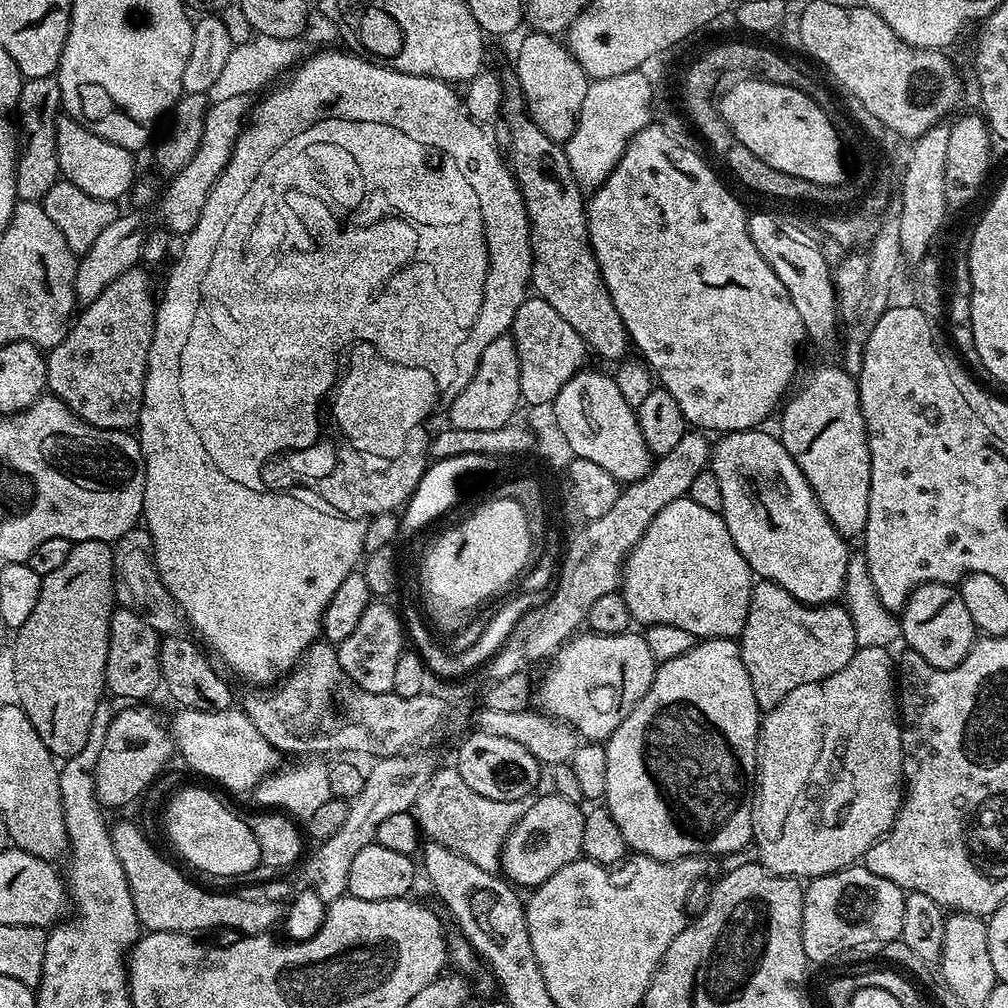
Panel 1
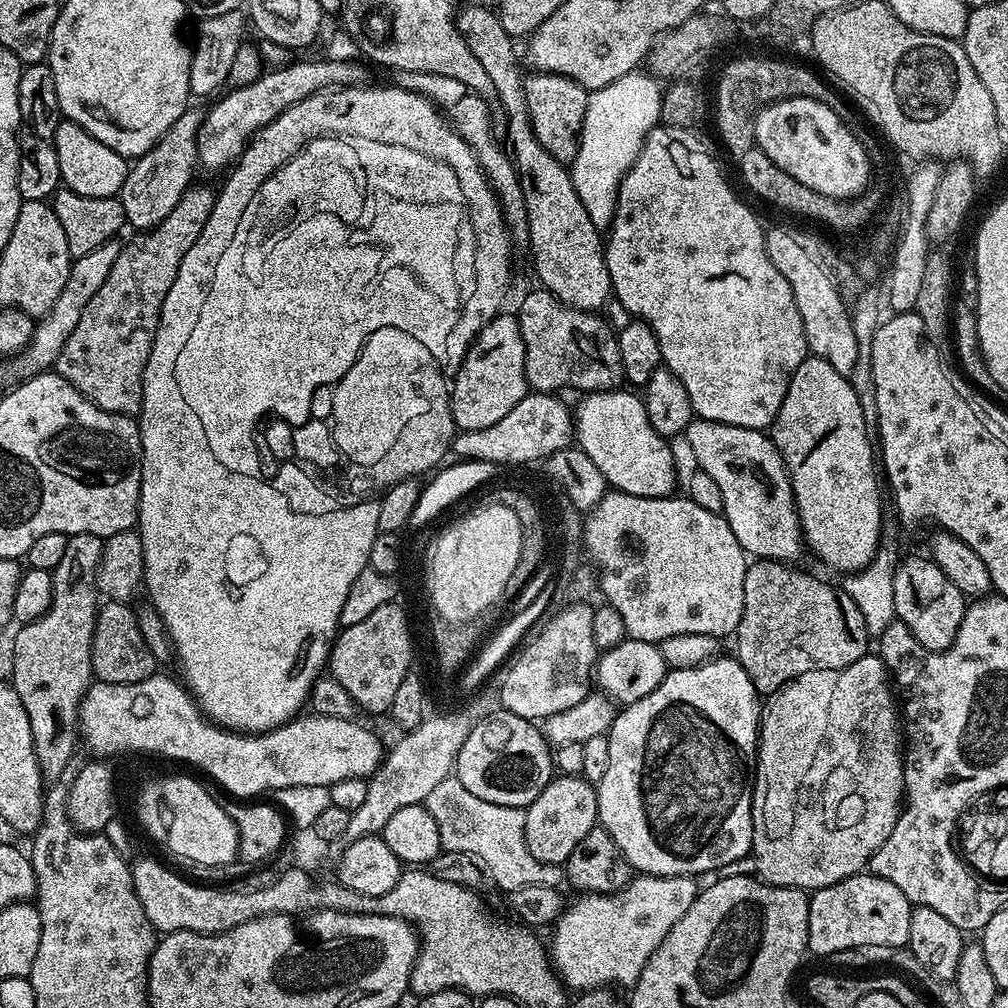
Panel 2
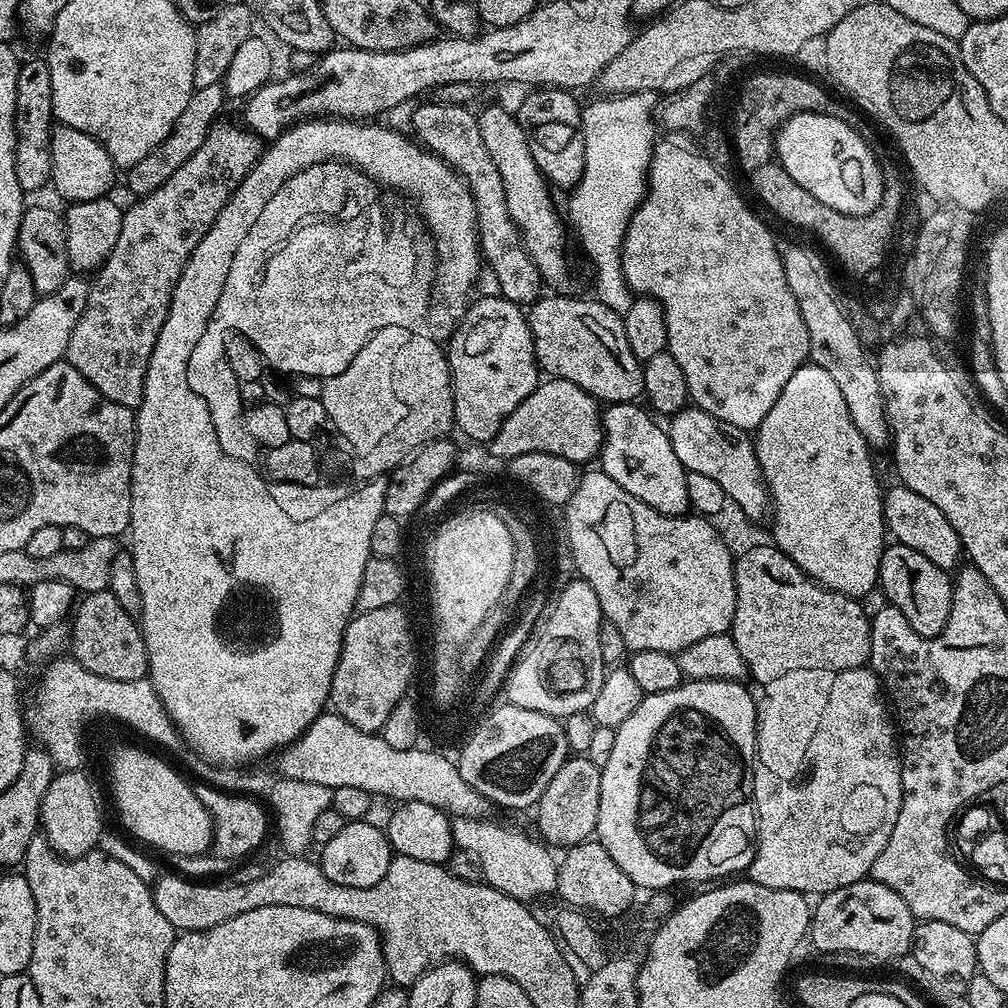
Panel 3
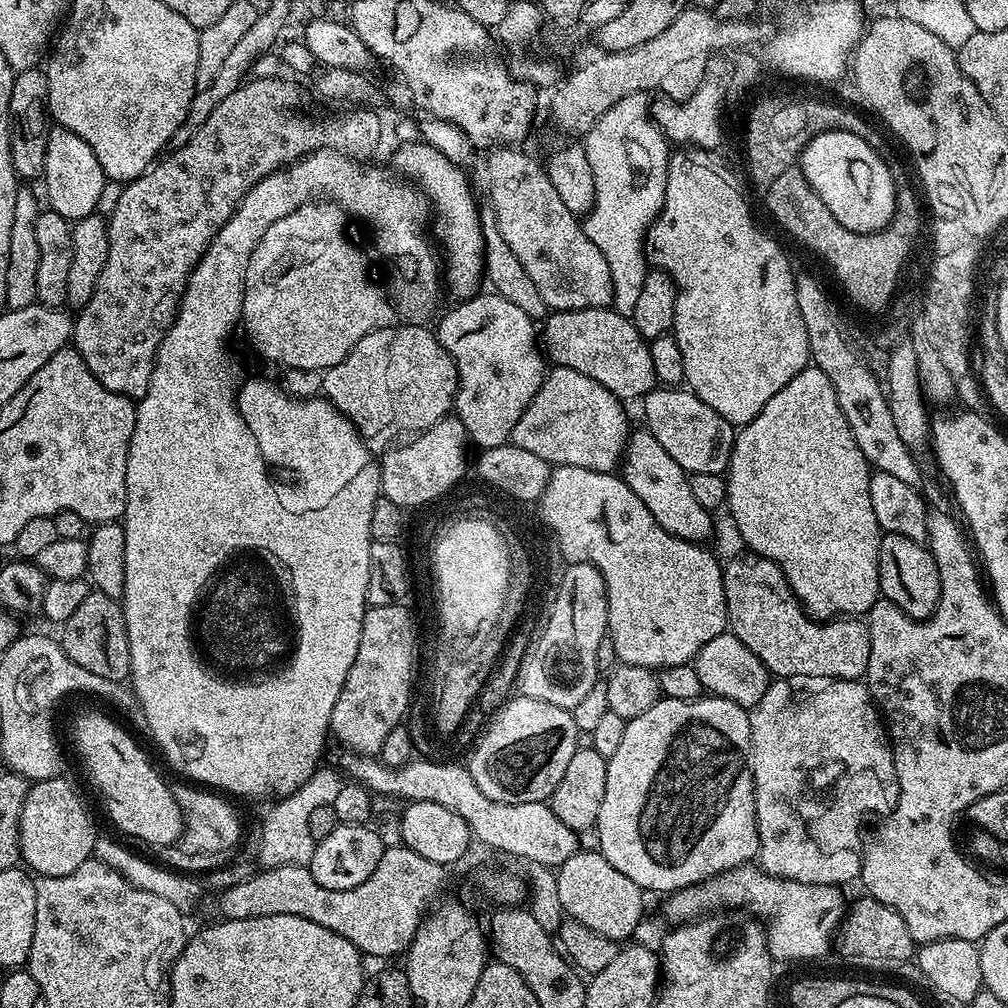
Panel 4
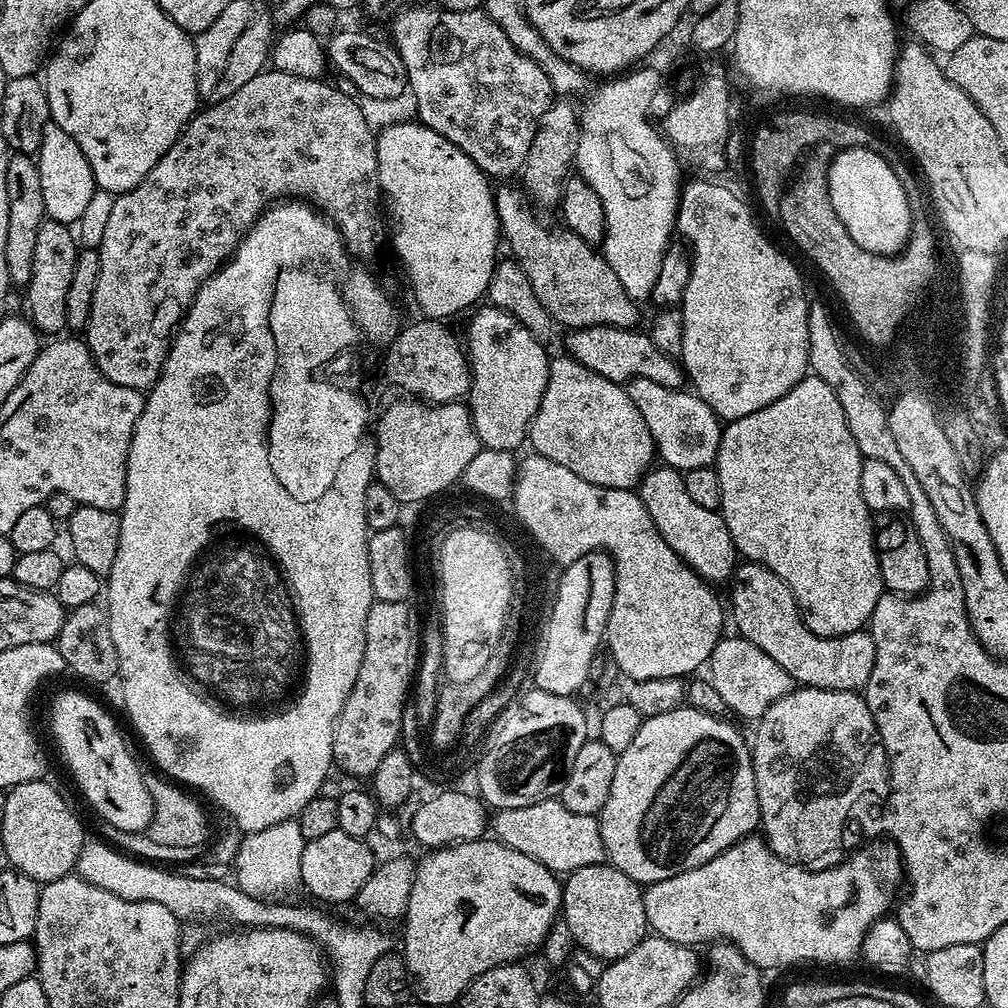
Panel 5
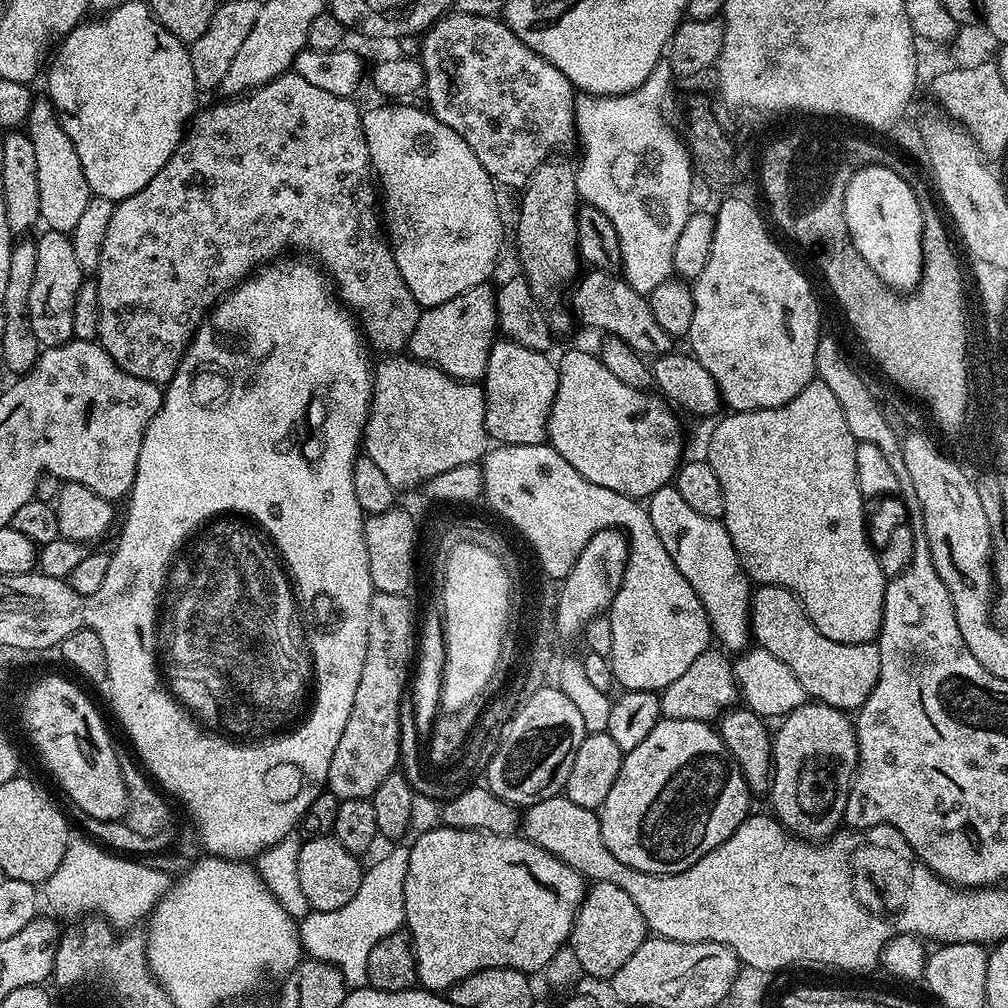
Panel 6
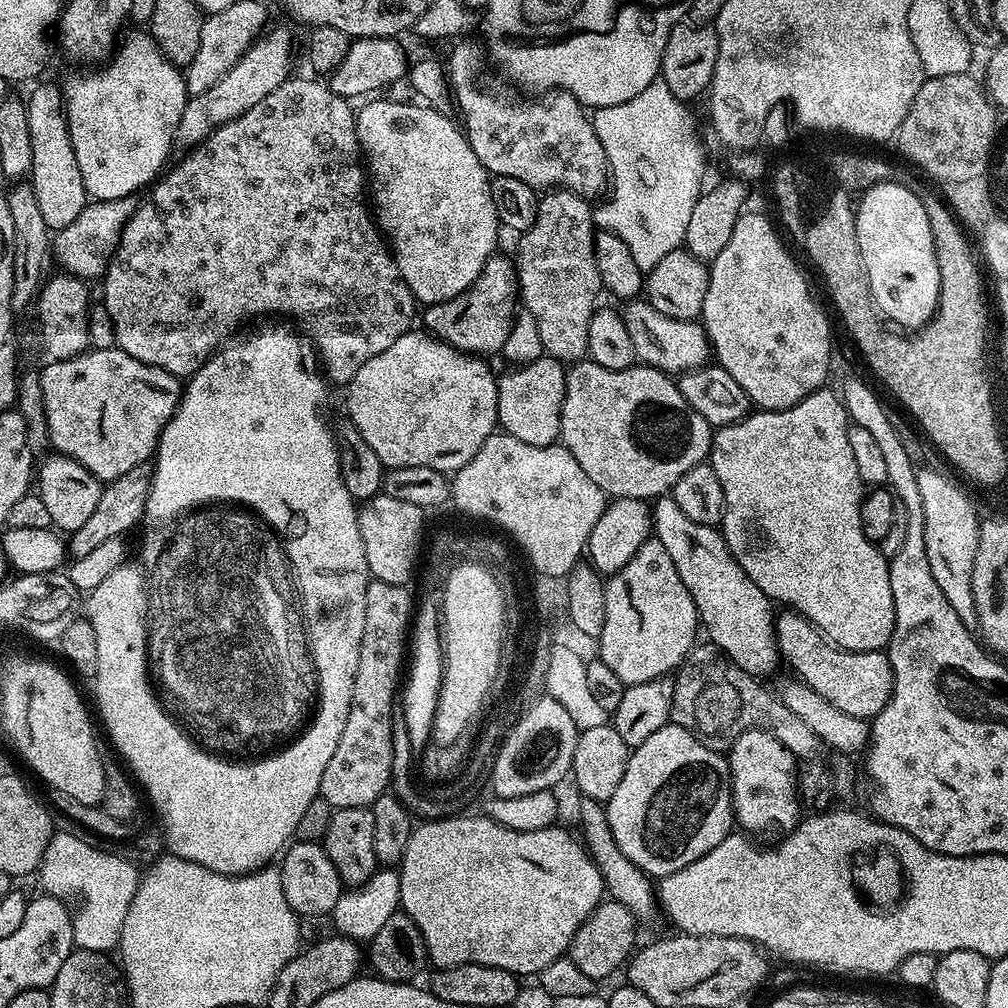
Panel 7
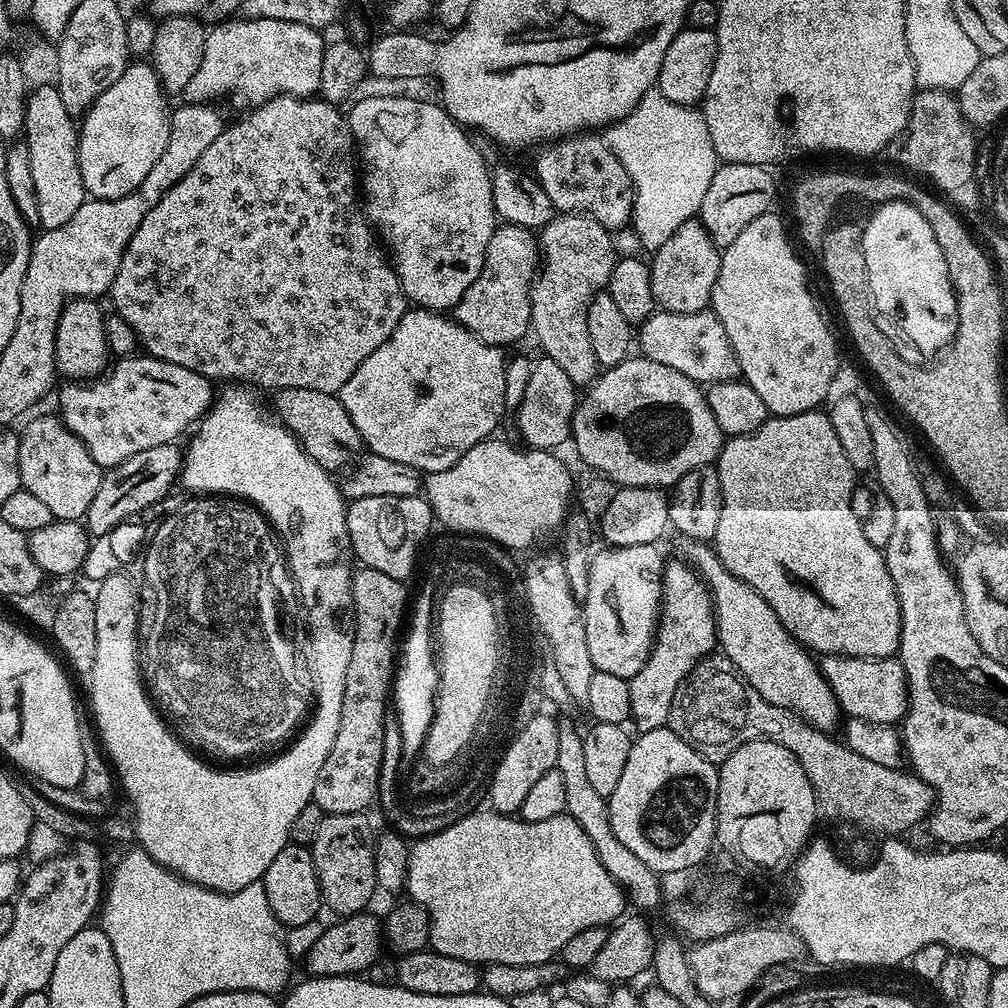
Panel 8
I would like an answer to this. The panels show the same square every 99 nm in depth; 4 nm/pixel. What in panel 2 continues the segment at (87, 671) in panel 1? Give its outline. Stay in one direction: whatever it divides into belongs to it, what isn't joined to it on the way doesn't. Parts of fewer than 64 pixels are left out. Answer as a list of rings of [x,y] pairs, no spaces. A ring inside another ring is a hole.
[[[74,534],[69,536],[66,542],[66,551],[62,562],[58,562],[52,574],[54,582],[54,590],[52,591],[52,601],[46,610],[46,614],[42,614],[40,620],[35,620],[33,624],[26,624],[17,627],[16,637],[12,640],[12,676],[10,682],[14,686],[14,690],[18,690],[18,698],[22,698],[22,706],[26,706],[26,718],[30,718],[30,730],[34,734],[34,750],[36,757],[40,763],[40,773],[44,775],[45,781],[55,782],[59,780],[60,775],[66,770],[68,764],[73,763],[72,755],[76,752],[76,740],[78,744],[78,725],[80,723],[80,700],[84,693],[87,692],[89,686],[94,683],[92,674],[92,643],[94,642],[94,626],[96,625],[96,613],[98,611],[98,592],[96,587],[96,568],[100,565],[102,558],[102,550],[104,549],[105,537],[95,536],[94,534]]]

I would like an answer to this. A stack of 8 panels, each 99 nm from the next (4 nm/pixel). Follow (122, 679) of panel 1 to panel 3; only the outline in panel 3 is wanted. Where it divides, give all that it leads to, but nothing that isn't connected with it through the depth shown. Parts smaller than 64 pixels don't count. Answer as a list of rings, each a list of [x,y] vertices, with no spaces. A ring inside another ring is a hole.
[[[107,590],[89,592],[75,605],[70,616],[70,656],[86,670],[90,670],[90,674],[98,674],[102,678],[114,678],[118,682],[143,680],[148,674],[146,642],[140,633],[137,617],[126,614],[126,610],[122,610],[122,605],[118,603],[118,598],[114,598],[114,594]]]

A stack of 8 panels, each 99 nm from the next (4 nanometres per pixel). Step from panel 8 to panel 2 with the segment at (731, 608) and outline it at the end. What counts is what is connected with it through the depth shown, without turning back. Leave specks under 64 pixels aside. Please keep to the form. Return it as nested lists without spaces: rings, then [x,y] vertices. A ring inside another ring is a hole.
[[[612,388],[608,392],[590,392],[579,397],[580,401],[574,404],[574,440],[588,457],[590,457],[594,466],[598,466],[598,470],[602,470],[602,474],[607,478],[609,485],[615,491],[625,492],[626,494],[634,494],[642,498],[663,498],[671,496],[677,491],[676,488],[676,460],[672,457],[672,448],[667,439],[658,434],[658,430],[654,430],[654,426],[650,426],[650,418],[646,418],[646,406],[643,399],[639,395],[636,396],[632,392],[624,392],[620,388]]]

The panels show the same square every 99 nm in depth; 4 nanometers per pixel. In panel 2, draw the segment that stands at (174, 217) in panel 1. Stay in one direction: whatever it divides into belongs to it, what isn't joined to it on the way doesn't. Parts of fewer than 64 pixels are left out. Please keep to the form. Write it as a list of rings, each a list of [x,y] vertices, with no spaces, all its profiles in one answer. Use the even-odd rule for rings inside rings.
[[[319,58],[320,60],[300,60],[297,64],[288,64],[285,68],[276,68],[273,72],[264,70],[259,78],[244,85],[241,88],[233,88],[225,91],[219,97],[220,101],[208,108],[204,113],[204,120],[197,134],[197,158],[199,167],[205,168],[208,172],[216,172],[219,168],[227,169],[240,159],[245,148],[248,147],[249,140],[264,128],[270,122],[274,122],[274,118],[278,118],[278,114],[282,114],[290,106],[294,106],[298,102],[302,102],[302,98],[310,98],[310,94],[315,92],[323,92],[330,88],[351,88],[360,86],[365,83],[363,63],[347,60],[346,62],[338,62],[337,60],[329,60],[327,58]]]

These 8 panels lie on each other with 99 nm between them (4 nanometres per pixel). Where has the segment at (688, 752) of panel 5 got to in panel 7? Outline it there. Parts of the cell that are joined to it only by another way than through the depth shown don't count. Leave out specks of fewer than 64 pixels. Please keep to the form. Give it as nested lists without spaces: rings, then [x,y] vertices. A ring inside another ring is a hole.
[[[671,722],[664,724],[662,730],[650,734],[650,738],[646,738],[646,742],[642,742],[642,746],[631,749],[628,765],[626,766],[626,774],[622,777],[618,790],[614,790],[614,798],[610,798],[606,802],[606,807],[608,809],[610,830],[614,834],[614,842],[618,842],[622,854],[626,854],[626,858],[630,858],[630,862],[637,864],[643,872],[648,873],[653,878],[663,878],[674,874],[678,870],[690,866],[690,862],[702,858],[702,854],[714,850],[714,846],[718,846],[718,842],[725,840],[733,831],[732,783],[730,782],[728,757],[725,753],[716,752],[714,749],[708,747],[707,744],[701,742],[690,730],[683,728],[681,724],[673,724]]]

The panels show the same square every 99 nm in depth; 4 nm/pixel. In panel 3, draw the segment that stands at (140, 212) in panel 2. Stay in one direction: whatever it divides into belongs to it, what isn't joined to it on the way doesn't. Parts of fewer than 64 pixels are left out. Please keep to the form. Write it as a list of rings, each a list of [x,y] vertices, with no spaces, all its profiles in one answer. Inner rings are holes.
[[[223,83],[195,89],[190,101],[182,110],[181,117],[175,122],[175,126],[172,127],[172,132],[167,138],[160,142],[150,154],[146,154],[141,162],[135,163],[132,168],[127,169],[127,186],[137,196],[141,196],[152,193],[163,182],[166,182],[166,179],[170,178],[174,171],[178,170],[179,166],[182,166],[183,162],[186,162],[191,154],[194,154],[194,151],[202,146],[206,134],[209,133],[212,125],[219,119],[218,114],[222,110],[224,102],[226,103],[226,95]]]

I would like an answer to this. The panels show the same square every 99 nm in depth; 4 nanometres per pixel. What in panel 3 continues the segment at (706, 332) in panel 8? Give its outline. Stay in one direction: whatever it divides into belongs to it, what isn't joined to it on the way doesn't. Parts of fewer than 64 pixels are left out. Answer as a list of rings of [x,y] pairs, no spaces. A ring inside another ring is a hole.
[[[488,104],[484,109],[479,109],[478,119],[482,142],[498,170],[498,175],[502,177],[502,187],[506,189],[506,204],[510,206],[510,218],[518,226],[524,249],[530,254],[534,266],[538,266],[541,281],[547,287],[549,284],[552,287],[549,289],[557,293],[575,293],[577,289],[575,282],[572,281],[572,264],[568,261],[567,254],[564,253],[564,226],[566,230],[566,224],[562,216],[562,221],[560,221],[560,216],[556,213],[556,204],[552,201],[553,189],[538,170],[538,162],[534,162],[534,154],[530,154],[530,146],[526,142],[526,134],[522,134],[522,126],[516,121],[515,115],[511,111],[507,112],[500,104]]]

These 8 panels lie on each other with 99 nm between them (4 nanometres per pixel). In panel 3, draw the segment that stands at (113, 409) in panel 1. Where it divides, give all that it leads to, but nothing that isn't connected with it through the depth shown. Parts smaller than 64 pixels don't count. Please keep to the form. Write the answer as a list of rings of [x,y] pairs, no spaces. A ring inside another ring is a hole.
[[[222,123],[212,125],[202,146],[166,182],[124,209],[118,243],[95,273],[86,310],[82,310],[82,318],[78,318],[74,334],[70,334],[68,364],[98,394],[118,406],[135,410],[143,402],[148,363],[184,264],[194,246],[212,229],[234,190],[260,160],[259,136],[239,123]]]

